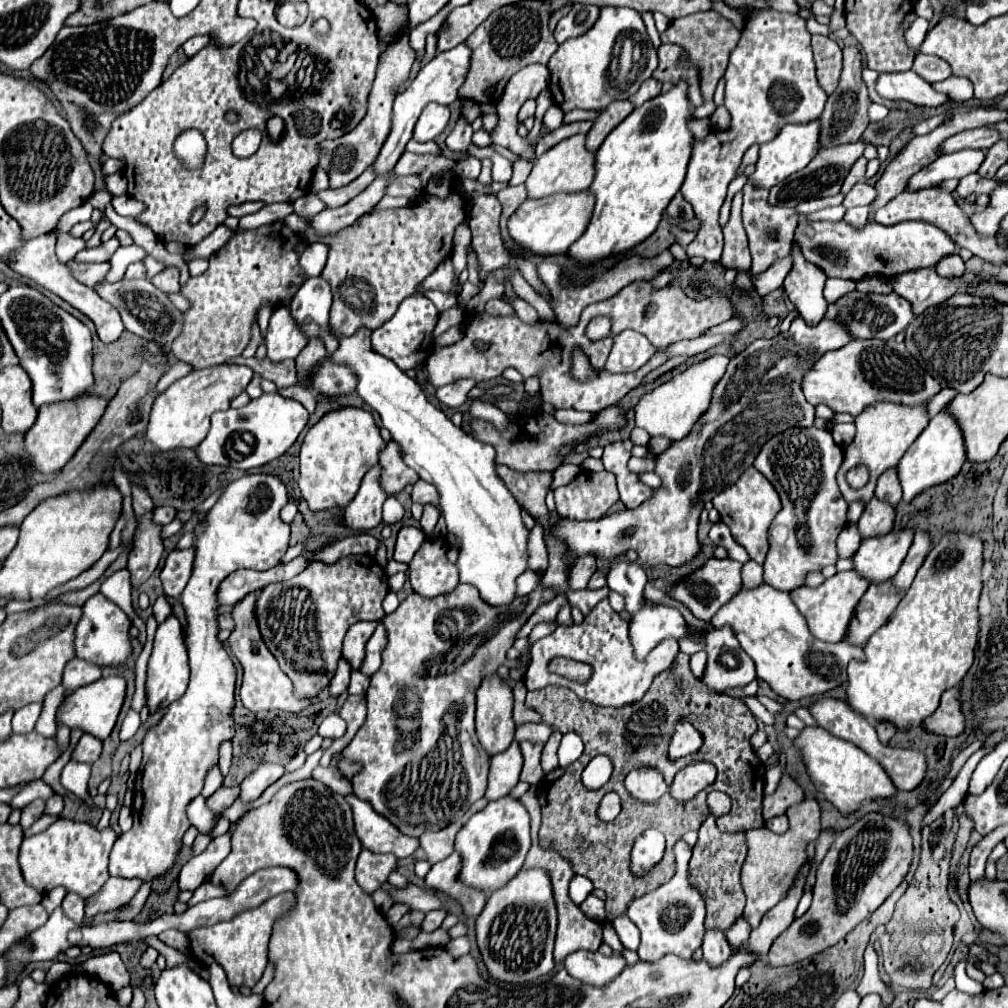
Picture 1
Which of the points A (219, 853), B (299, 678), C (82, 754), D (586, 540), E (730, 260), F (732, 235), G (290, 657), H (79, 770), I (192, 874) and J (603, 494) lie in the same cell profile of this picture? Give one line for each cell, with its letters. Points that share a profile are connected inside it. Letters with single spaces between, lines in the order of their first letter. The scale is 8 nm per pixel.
A I
B G
C
D
E F
H
J

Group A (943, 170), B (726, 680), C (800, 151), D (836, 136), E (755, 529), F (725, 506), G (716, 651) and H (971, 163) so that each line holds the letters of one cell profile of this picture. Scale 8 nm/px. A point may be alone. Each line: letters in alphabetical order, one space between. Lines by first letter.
A H
B G
C
D
E F

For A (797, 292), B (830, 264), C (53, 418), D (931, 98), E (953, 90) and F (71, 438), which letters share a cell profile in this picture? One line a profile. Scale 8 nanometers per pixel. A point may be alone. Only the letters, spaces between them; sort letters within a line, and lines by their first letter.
A
B
C F
D
E

